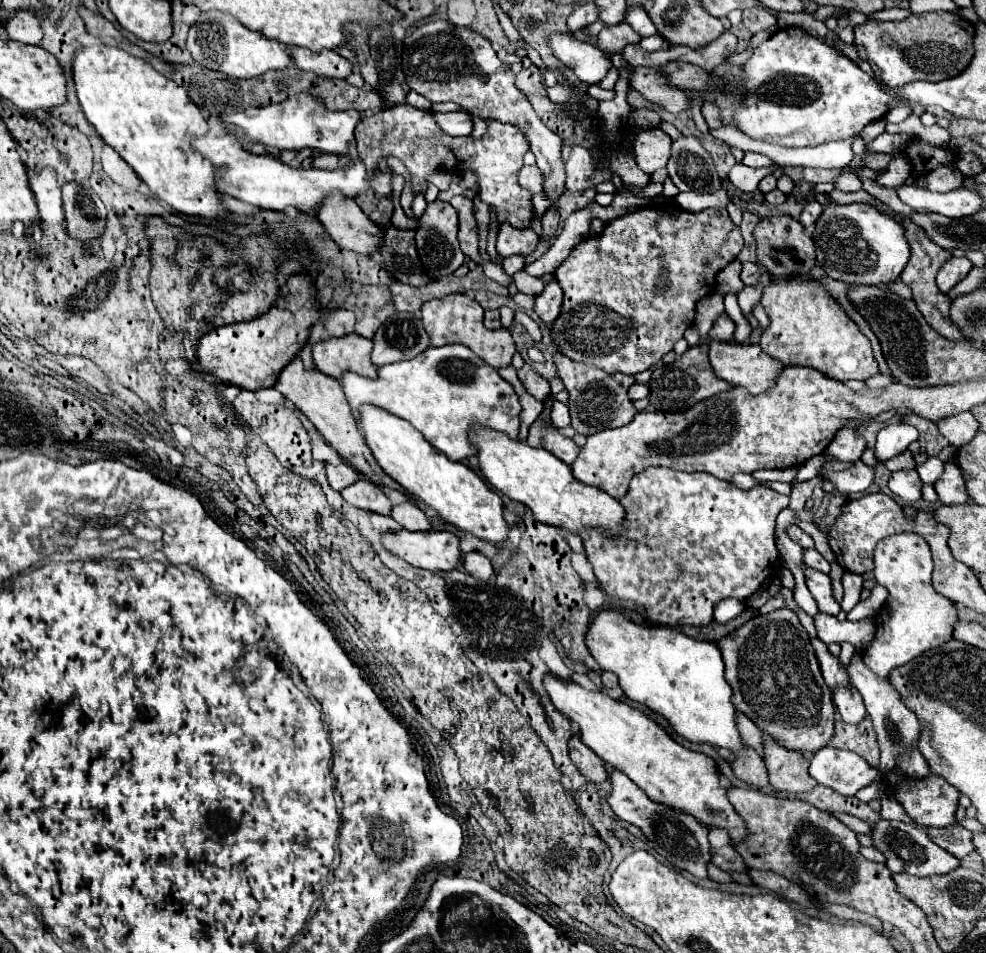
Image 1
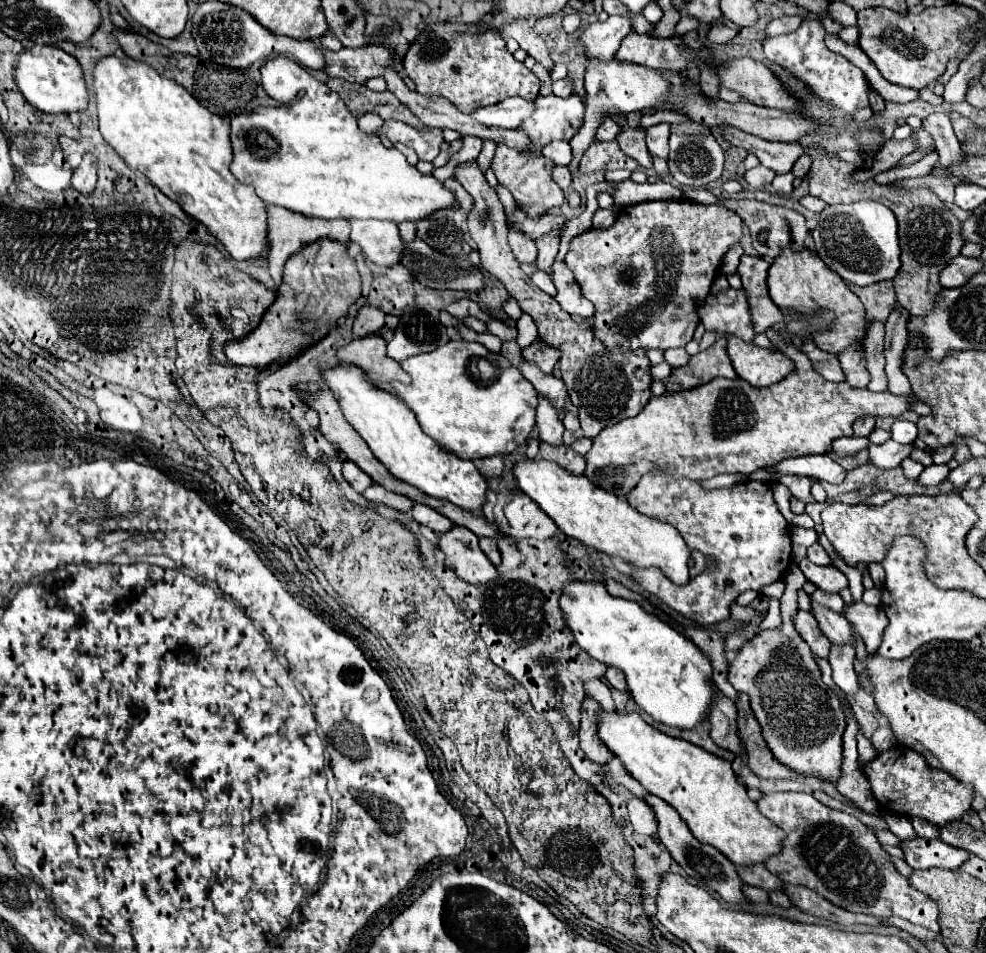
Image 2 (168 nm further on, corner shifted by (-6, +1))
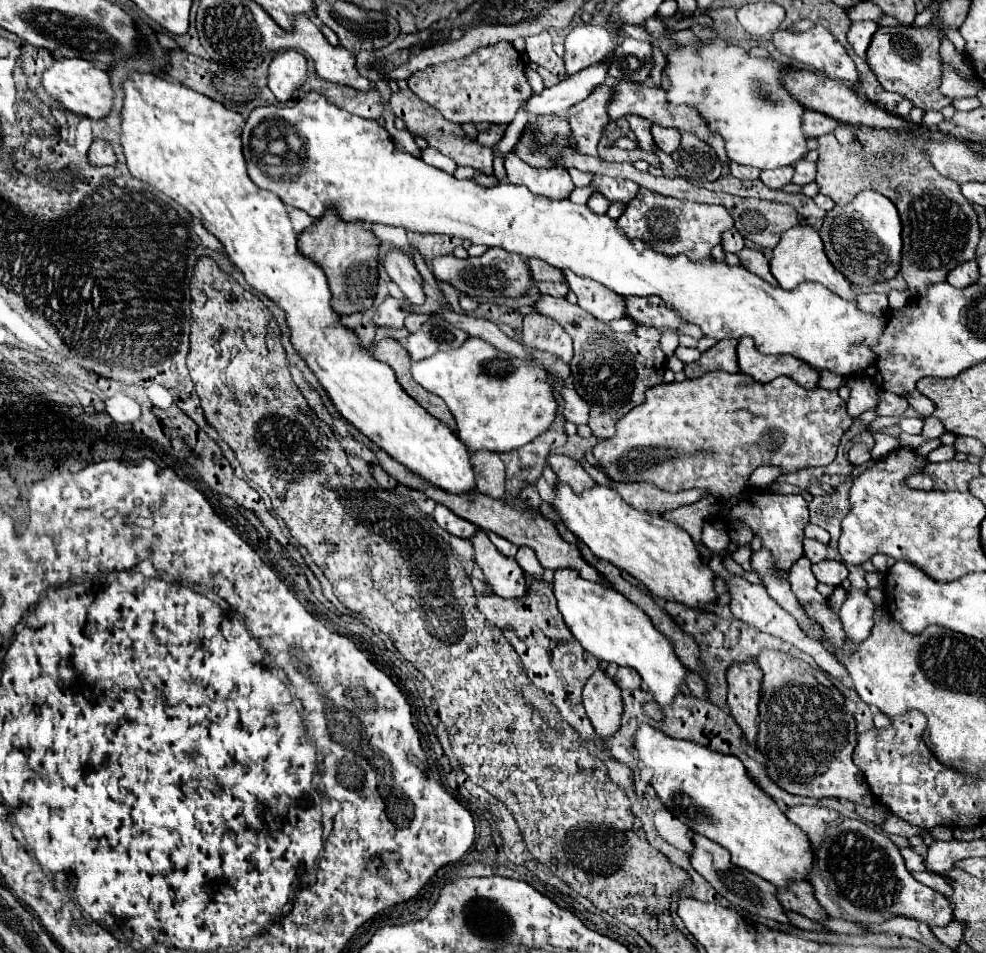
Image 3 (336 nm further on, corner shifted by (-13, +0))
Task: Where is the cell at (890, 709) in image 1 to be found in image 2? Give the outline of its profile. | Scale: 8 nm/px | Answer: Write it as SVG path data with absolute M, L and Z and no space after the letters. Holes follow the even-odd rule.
M810 599L810 605L812 605L812 615L816 617L822 633L832 641L832 643L846 643L846 641L854 641L854 635L852 635L852 629L850 629L850 623L846 621L846 617L842 617L842 613L834 613L830 611L828 607L816 603Z

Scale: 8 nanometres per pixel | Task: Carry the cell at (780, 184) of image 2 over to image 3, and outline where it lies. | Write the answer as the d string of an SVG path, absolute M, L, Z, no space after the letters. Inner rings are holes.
M807 160L797 162L795 164L795 174L793 174L793 180L791 182L803 186L803 184L809 184L813 180L815 180L815 164L811 164Z

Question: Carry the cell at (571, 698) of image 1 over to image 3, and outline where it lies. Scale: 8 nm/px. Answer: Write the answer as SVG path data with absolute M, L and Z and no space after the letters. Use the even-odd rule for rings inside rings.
M649 724L635 732L641 766L653 770L651 786L663 806L693 832L707 836L731 854L731 862L765 878L775 886L805 880L813 862L805 832L785 818L777 804L745 774L735 756L725 756L697 742L669 738Z

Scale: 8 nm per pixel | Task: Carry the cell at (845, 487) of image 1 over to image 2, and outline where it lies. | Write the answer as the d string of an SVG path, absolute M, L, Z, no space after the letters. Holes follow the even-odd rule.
M886 441L882 445L870 443L870 463L876 465L878 469L892 469L894 465L900 465L902 459L910 455L910 451L916 445L898 445L896 441Z

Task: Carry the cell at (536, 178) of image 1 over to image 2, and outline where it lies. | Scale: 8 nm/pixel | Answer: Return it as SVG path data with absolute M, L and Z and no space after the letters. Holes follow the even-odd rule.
M554 167L552 177L554 177L554 181L556 181L562 189L568 189L570 183L572 183L572 173L568 171L568 167Z

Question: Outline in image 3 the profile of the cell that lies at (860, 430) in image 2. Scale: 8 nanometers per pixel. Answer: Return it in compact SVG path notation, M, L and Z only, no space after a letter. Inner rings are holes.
M857 376L849 380L849 388L851 388L851 396L847 402L847 410L851 418L859 418L863 412L877 408L877 386L871 378L865 376Z

